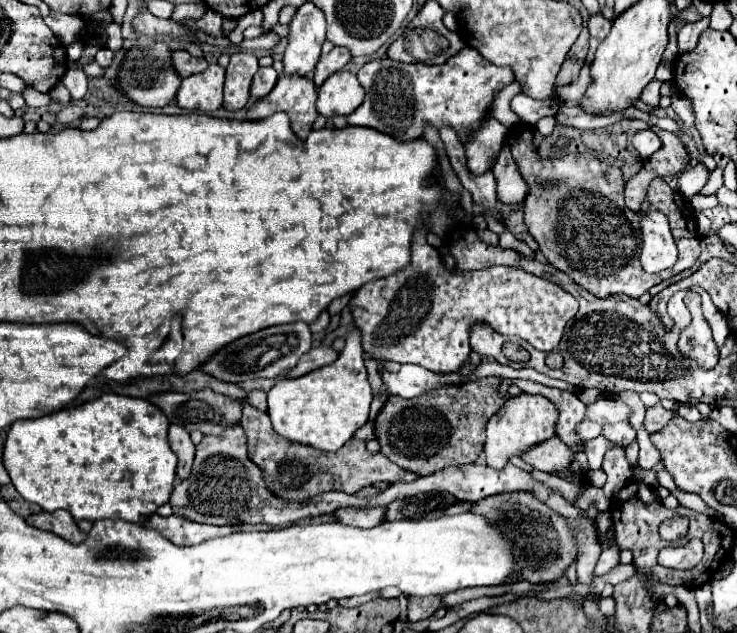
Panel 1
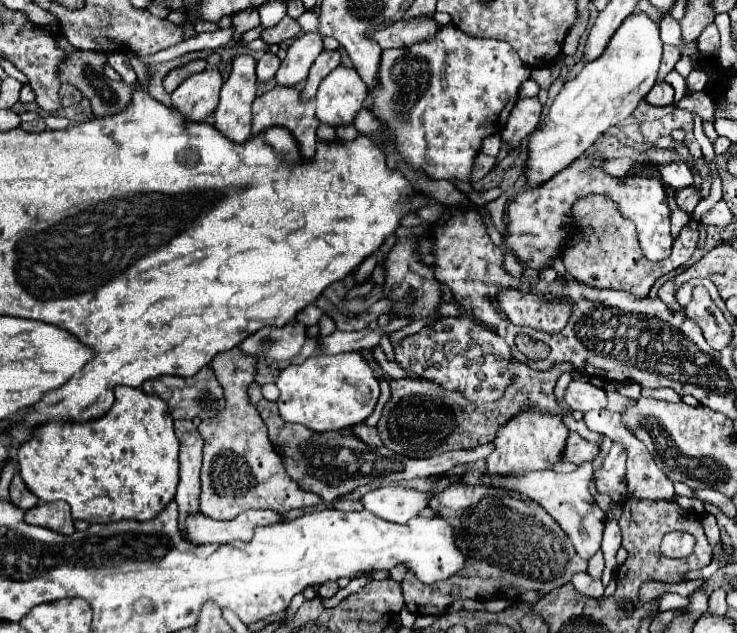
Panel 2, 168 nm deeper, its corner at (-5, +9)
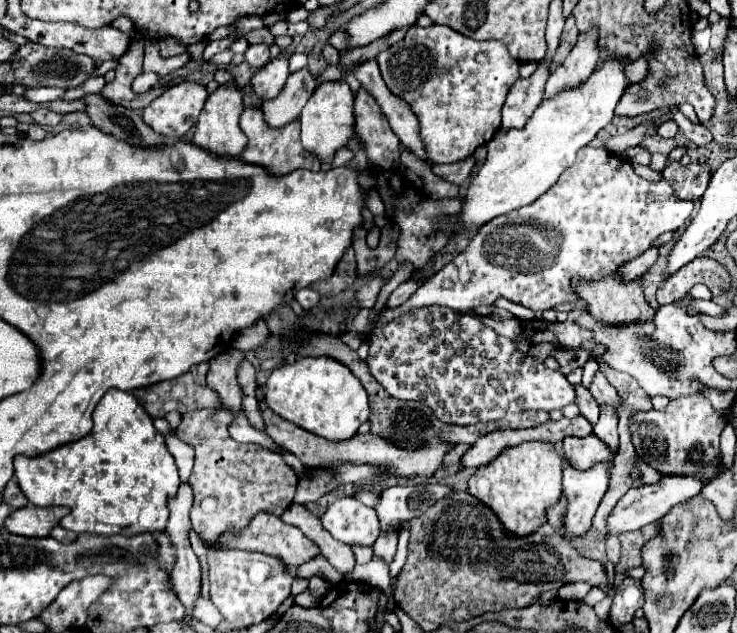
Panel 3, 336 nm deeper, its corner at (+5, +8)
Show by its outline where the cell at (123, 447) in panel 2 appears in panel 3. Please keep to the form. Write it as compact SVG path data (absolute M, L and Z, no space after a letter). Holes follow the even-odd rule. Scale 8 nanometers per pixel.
M110 389L94 411L94 427L92 433L76 443L62 445L46 455L26 459L14 459L14 475L18 479L20 489L28 497L28 501L36 507L62 505L70 507L70 513L62 519L62 527L74 533L90 533L90 535L140 535L140 533L156 533L164 531L168 523L168 499L176 495L176 487L180 487L178 469L174 457L168 453L164 445L164 437L154 429L150 415L140 407L132 393L124 393L118 389Z

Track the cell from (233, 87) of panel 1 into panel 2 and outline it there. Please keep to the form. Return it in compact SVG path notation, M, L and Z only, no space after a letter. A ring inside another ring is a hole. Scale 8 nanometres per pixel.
M240 54L232 62L230 78L220 92L214 126L234 142L242 142L252 134L252 100L256 98L256 60Z

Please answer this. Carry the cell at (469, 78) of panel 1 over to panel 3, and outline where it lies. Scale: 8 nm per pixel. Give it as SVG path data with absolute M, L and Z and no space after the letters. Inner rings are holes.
M414 25L404 39L388 47L376 57L388 89L404 97L420 121L420 137L432 163L456 163L470 157L476 147L488 143L500 129L500 109L518 75L518 61L508 55L500 41L474 41L448 25L430 25L426 29Z

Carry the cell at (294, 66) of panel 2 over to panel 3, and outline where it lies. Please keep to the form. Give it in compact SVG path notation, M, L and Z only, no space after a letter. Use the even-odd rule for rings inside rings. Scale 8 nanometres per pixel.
M276 57L262 69L258 69L252 77L252 91L262 99L268 101L276 97L288 79L288 59Z

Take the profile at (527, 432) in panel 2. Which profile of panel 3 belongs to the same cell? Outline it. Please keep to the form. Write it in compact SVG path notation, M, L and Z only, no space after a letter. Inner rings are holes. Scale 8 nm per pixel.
M540 441L520 443L518 447L506 449L488 465L478 467L468 481L468 493L480 499L486 507L490 507L498 515L500 523L504 525L504 531L508 531L510 535L532 535L532 531L536 531L544 521L548 521L546 509L556 505L562 495L562 459L560 457L562 457L560 451L550 443L540 443Z

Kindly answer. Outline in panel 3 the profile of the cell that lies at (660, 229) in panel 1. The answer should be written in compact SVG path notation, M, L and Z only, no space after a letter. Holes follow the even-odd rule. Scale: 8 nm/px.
M584 147L578 151L576 163L560 175L552 189L548 189L534 203L494 217L482 225L462 253L458 253L448 265L430 277L404 305L396 309L384 309L374 327L386 325L388 321L408 313L408 309L424 305L448 305L458 311L476 311L478 307L490 307L498 297L504 297L542 313L546 309L556 309L562 303L574 303L580 299L572 289L574 277L578 281L600 281L612 275L620 265L640 257L646 249L650 249L658 235L682 227L686 219L690 219L692 207L692 201L680 201L676 193L672 193L672 187L666 179L648 181L636 175L632 163L622 155L616 155L608 149Z

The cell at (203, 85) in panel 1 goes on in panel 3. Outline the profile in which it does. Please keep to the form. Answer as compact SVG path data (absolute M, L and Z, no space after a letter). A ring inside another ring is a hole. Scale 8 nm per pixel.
M182 81L156 97L142 111L142 119L156 133L178 141L196 125L206 97L206 87L194 81Z

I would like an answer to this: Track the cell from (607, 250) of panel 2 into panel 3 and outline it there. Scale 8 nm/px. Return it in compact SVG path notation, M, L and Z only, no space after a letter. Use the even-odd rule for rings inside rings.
M610 275L598 283L584 283L578 281L576 293L588 303L592 317L604 325L604 327L622 327L628 323L646 323L646 321L654 321L656 311L646 303L644 295L642 295L642 287L640 287L640 279L632 281L632 283L622 283L618 275Z

